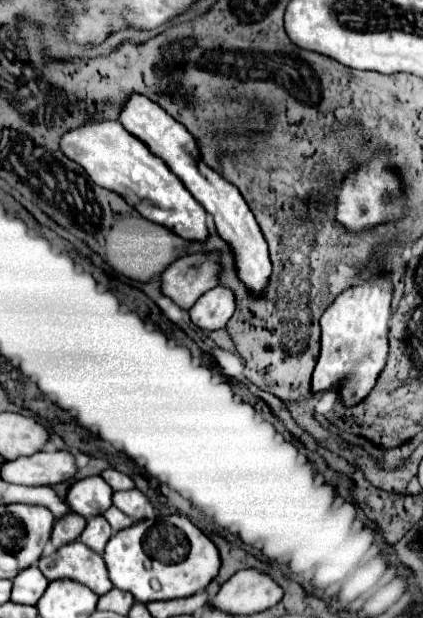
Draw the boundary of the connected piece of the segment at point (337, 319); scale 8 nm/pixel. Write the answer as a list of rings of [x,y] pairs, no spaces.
[[[377,271],[365,283],[337,295],[321,317],[321,355],[313,371],[313,391],[325,391],[339,385],[345,405],[355,405],[367,397],[387,361],[387,321],[391,299],[393,281],[387,271]]]

